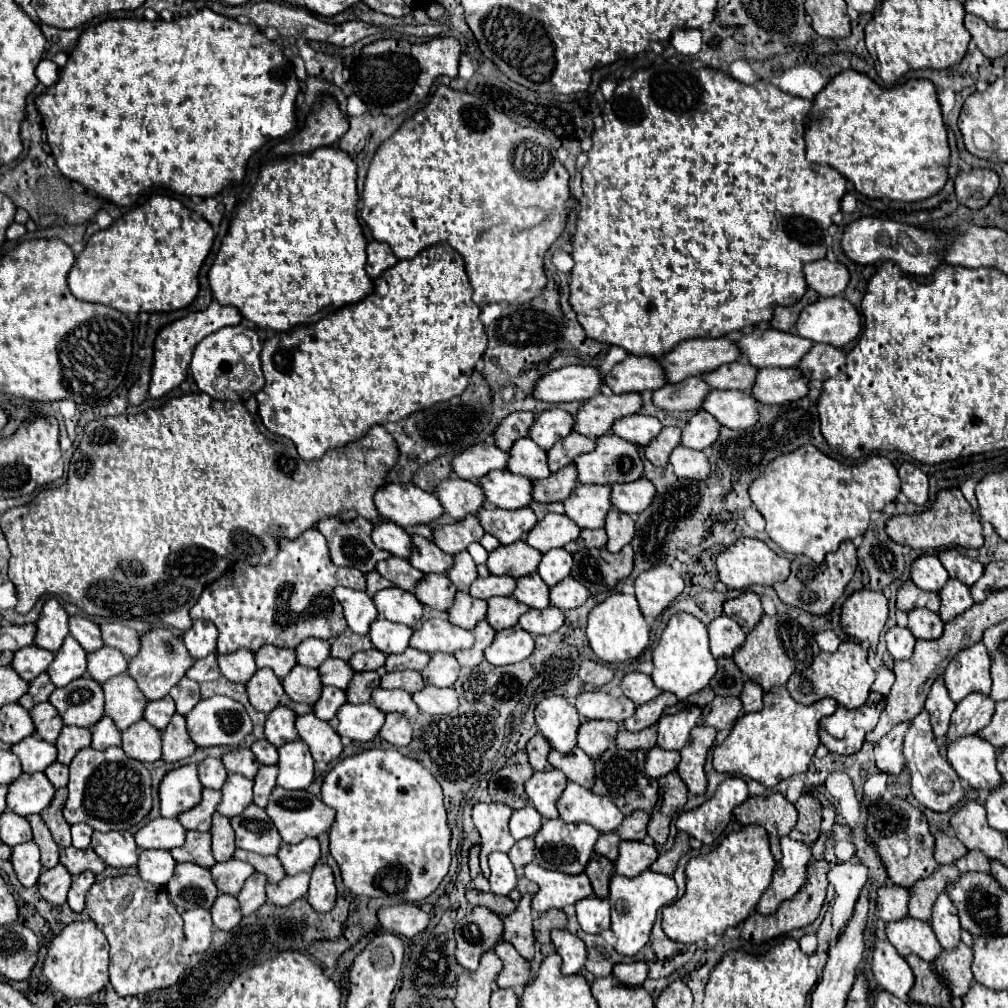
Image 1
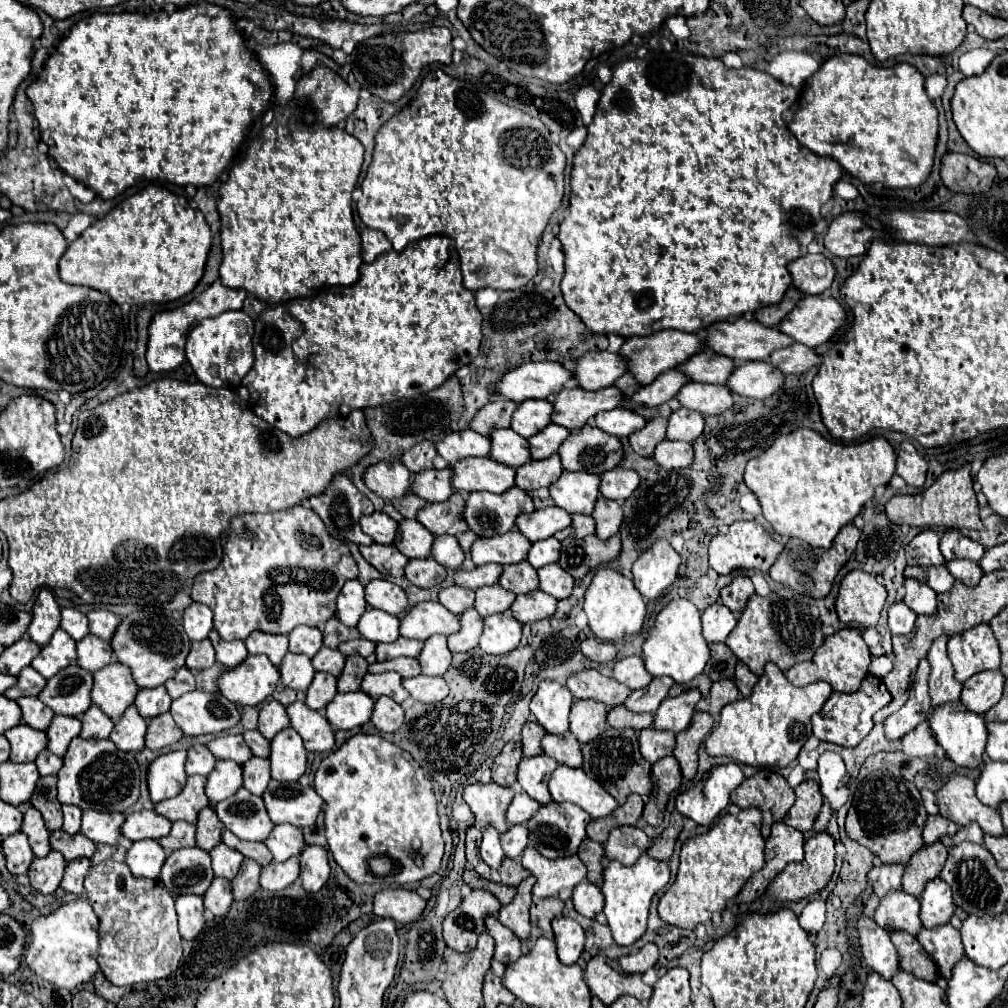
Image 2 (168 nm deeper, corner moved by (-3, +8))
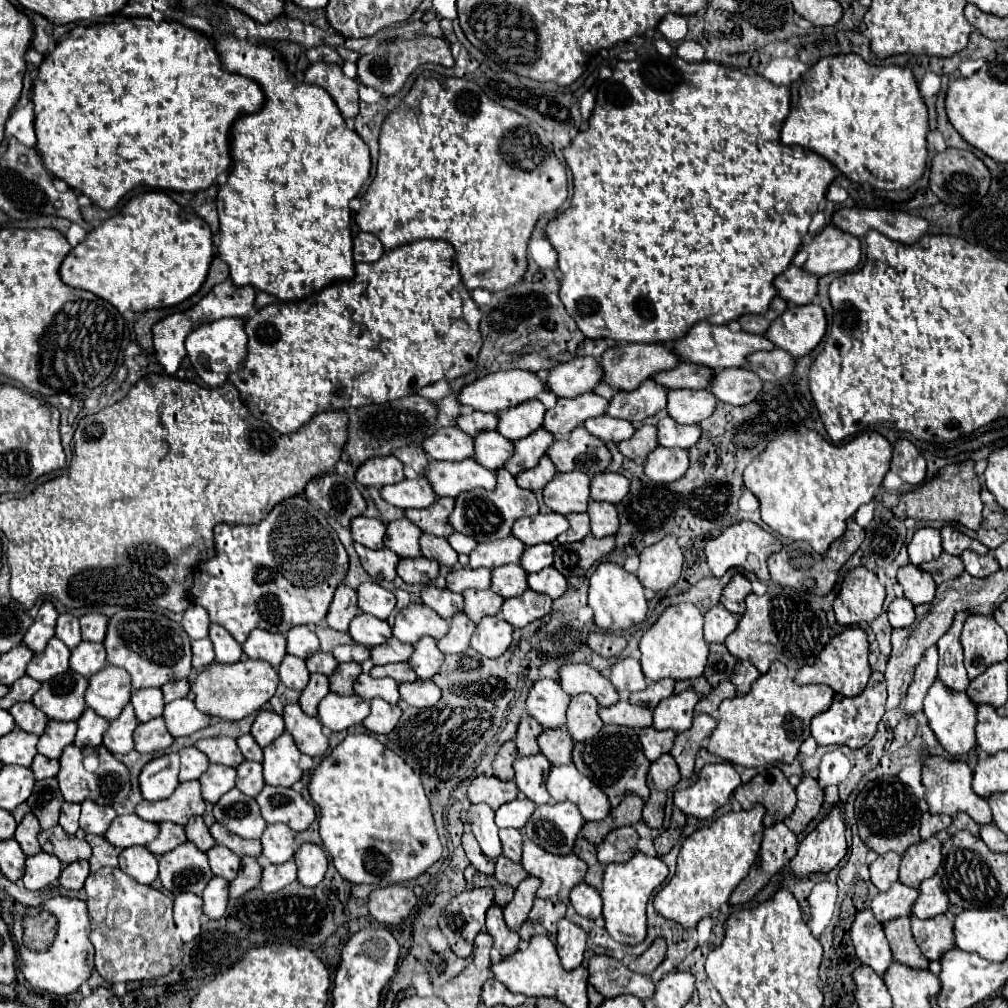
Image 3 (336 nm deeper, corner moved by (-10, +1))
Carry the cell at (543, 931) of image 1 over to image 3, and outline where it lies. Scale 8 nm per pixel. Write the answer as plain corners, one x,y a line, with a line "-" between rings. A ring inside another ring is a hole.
534,899
534,905
530,909
530,919
540,923
548,935
556,935
556,923
564,917
566,905
558,899

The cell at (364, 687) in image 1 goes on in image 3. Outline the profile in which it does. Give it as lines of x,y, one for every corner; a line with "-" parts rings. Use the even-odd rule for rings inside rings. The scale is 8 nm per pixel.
350,661
350,663
340,663
336,667
336,671
332,675
328,675
328,681
330,681
330,691
332,693
338,693
338,695
354,695
354,689
352,689
352,683
354,679
362,673
360,665

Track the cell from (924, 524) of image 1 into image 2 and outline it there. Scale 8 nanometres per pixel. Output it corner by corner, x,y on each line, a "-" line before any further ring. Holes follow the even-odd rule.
963,466
959,470
943,472
927,490
915,496
893,496
885,506
887,518
897,526
911,526
911,528
949,528
949,530
979,530
983,528
983,522
979,518
977,498
973,492
973,482
969,476
969,466

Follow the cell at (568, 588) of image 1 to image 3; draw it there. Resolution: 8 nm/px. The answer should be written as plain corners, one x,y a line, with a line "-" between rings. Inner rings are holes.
544,567
544,569
538,571
538,573
528,573
526,581
528,581
528,587
530,587
532,591
546,593
546,595
550,595
552,599
560,597
560,595
566,591
566,587
568,587
566,577
564,577
562,573
558,573
554,567

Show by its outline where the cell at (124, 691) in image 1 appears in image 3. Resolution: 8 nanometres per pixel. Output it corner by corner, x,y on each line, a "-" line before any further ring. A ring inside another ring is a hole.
106,665
96,675
88,677
88,689
86,689
86,707
94,709
100,717
114,721
122,707
130,701
132,695
130,687
130,675
122,671
120,667

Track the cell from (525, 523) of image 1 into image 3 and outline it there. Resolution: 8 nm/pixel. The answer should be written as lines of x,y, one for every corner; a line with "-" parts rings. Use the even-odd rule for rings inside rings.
506,469
496,471
496,487
492,491
486,491
486,489
466,491
466,493
458,495
454,501
456,503
454,503
454,511
448,517
448,525
458,533
472,537
478,543
498,541
498,539
508,537
512,523
518,517
524,517
524,515
532,517
538,513
538,503
536,503
534,493
518,487
514,477

